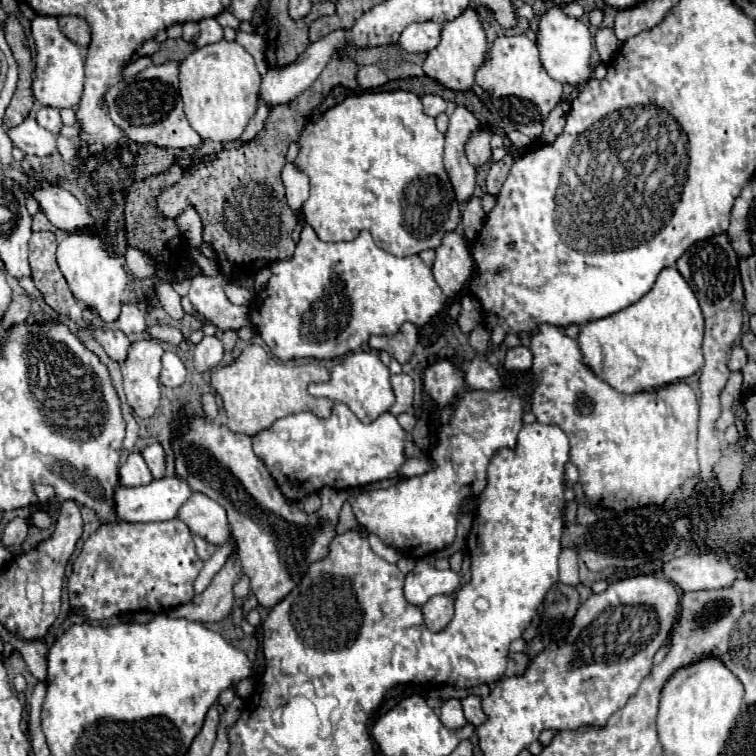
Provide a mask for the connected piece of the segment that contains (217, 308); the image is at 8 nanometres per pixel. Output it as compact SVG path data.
M222 273L214 277L198 275L192 279L192 287L188 293L192 305L206 317L208 323L214 323L220 331L242 329L250 325L248 309L236 307L228 301L224 293L228 283L230 281Z

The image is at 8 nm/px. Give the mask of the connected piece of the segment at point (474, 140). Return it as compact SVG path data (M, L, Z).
M480 127L470 133L470 137L464 145L464 153L476 169L490 161L490 139L492 139L492 131Z

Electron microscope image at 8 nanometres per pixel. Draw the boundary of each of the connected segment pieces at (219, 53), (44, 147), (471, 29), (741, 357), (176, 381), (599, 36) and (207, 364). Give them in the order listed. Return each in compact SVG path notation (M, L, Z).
M218 41L196 49L180 63L180 95L184 113L192 129L202 137L218 143L230 143L240 137L248 119L258 109L260 75L254 59L236 41Z
M28 117L24 123L20 123L18 127L10 129L8 135L10 135L12 143L16 147L20 147L28 155L46 157L46 155L58 153L56 135L48 133L44 127L40 127L34 117Z
M468 7L460 17L444 25L438 47L432 49L424 61L424 73L452 91L470 91L476 83L476 71L484 63L486 51L488 51L488 41L482 21L478 13L472 7Z
M738 345L738 347L732 349L732 357L730 357L730 361L728 361L728 369L730 369L730 371L740 371L740 369L746 365L746 361L748 361L748 355L746 355L746 351Z
M164 353L160 383L166 387L180 387L186 379L186 367L176 353Z
M608 27L598 29L598 33L596 33L596 49L598 49L602 61L610 61L614 57L614 53L620 49L620 45L622 43L616 39L612 29L608 29Z
M206 335L196 347L194 347L194 367L196 371L206 371L216 367L222 361L224 347L222 341L214 335Z

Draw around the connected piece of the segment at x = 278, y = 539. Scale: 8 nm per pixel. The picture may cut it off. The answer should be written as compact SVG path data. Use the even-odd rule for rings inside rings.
M176 415L172 451L176 475L186 479L192 491L208 495L226 509L238 543L240 565L250 577L252 593L262 607L274 607L296 587L308 565L328 553L328 543L336 535L338 513L348 493L322 489L322 507L316 513L300 511L296 503L284 499L264 463L254 455L252 437L230 431L206 415Z

